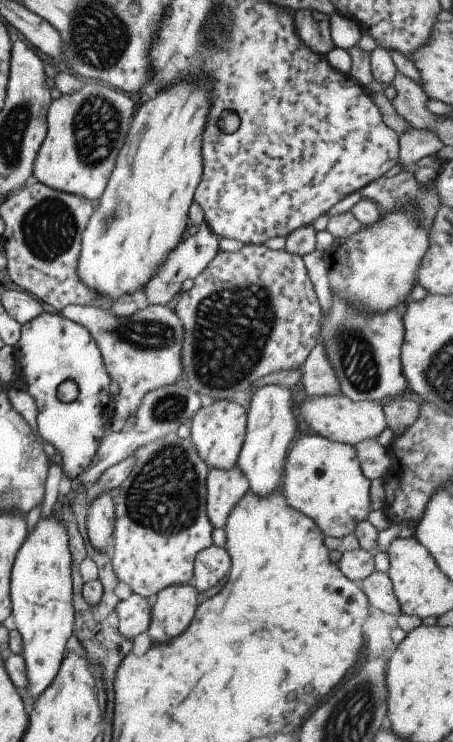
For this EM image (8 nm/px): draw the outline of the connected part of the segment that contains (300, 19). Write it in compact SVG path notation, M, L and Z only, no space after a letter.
M296 9L293 15L297 36L319 55L331 52L334 48L329 36L329 15L308 9Z

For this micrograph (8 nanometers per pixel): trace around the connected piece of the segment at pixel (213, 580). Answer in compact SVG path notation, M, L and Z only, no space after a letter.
M212 544L200 550L195 555L195 566L190 580L195 592L203 594L205 590L213 588L229 572L230 566L231 562L224 547L217 548Z

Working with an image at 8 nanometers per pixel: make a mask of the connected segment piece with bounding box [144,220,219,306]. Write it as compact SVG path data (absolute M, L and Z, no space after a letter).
M203 220L201 226L198 226L197 232L190 236L186 234L183 240L169 252L169 256L165 258L165 262L161 264L161 268L151 276L151 280L146 284L144 292L146 302L149 306L167 304L169 300L180 291L180 284L187 278L195 278L199 276L199 272L211 262L213 256L219 251L219 238L216 234L205 224Z

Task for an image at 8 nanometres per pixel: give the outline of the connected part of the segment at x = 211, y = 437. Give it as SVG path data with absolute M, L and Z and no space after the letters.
M236 400L204 401L190 418L190 438L197 456L208 468L229 470L236 466L246 429L246 412Z

